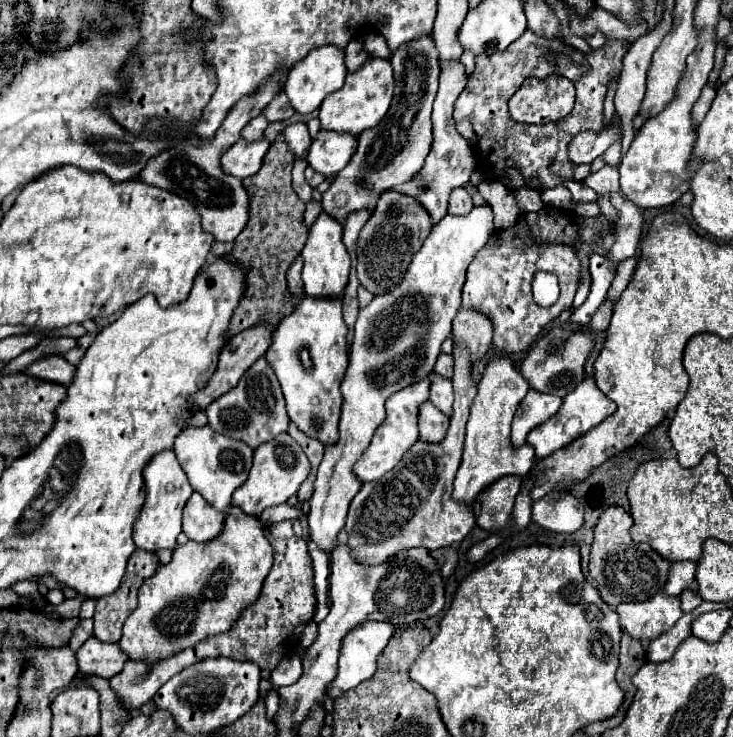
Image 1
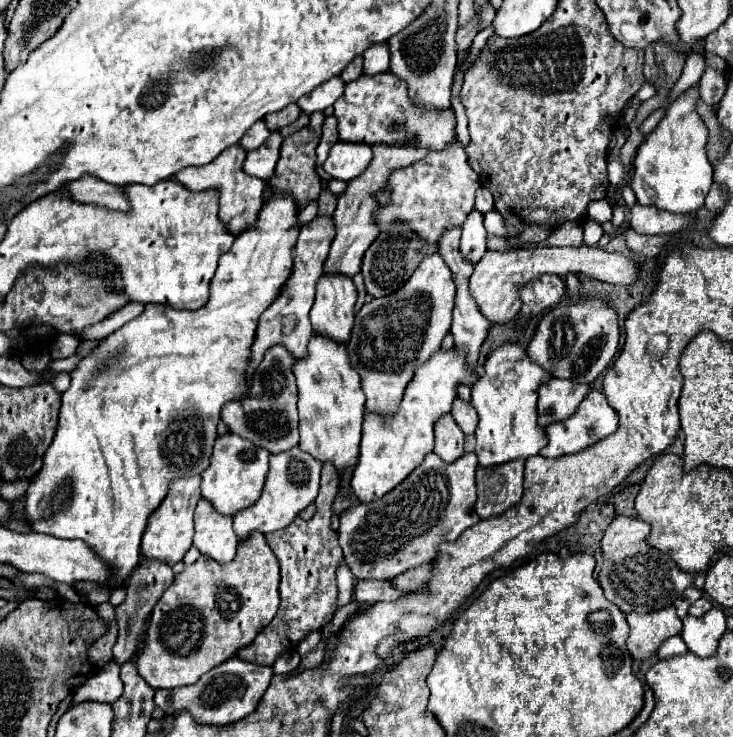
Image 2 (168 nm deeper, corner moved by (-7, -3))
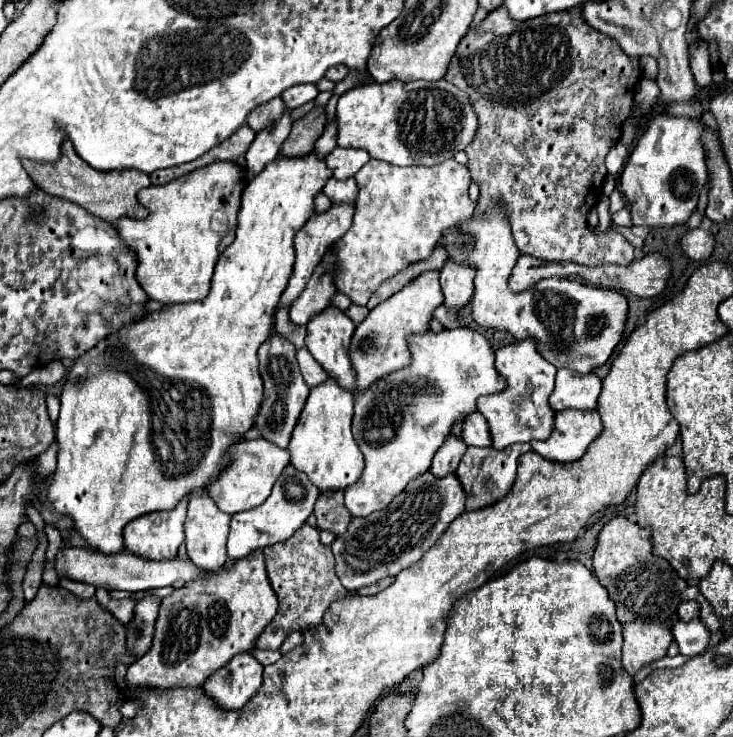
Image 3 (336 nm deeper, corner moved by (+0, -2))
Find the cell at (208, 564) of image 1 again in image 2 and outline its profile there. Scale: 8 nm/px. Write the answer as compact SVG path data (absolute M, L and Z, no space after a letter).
M255 532L247 544L239 544L237 556L231 564L215 564L215 560L201 556L175 576L173 584L163 592L155 604L147 628L147 644L139 656L139 676L151 688L177 688L195 684L199 676L211 668L233 658L237 650L249 646L255 636L275 618L279 610L279 562L265 542L265 536Z

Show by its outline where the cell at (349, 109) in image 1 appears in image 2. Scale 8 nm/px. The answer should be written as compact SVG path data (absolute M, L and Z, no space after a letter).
M383 72L383 74L377 74L377 76L365 76L363 74L357 80L347 82L343 96L333 106L335 106L335 118L339 122L339 140L341 142L369 144L369 146L375 146L375 144L397 146L397 144L413 144L413 142L419 142L417 144L419 148L423 146L429 152L439 152L439 150L445 150L453 142L453 138L457 136L457 128L455 128L457 126L457 120L455 120L453 108L433 110L429 114L423 112L423 108L409 98L407 84L403 84L401 78L391 76L391 72Z

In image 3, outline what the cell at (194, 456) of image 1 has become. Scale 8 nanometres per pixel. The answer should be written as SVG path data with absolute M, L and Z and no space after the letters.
M264 439L234 443L234 447L228 447L226 455L230 457L230 463L208 485L206 493L214 499L214 503L220 507L220 511L230 513L230 515L262 505L266 501L266 497L270 495L272 485L278 479L280 471L290 463L288 449L280 449Z

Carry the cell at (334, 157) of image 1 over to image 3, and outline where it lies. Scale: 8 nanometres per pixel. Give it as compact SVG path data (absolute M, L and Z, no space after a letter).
M336 147L336 149L332 149L332 153L326 155L326 165L332 171L334 179L354 177L368 161L370 161L370 155L360 149L352 151L352 149Z

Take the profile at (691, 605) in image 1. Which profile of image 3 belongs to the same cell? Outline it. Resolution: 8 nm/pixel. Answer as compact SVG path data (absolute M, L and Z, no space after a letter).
M684 601L684 603L680 603L680 607L678 607L678 617L680 617L682 621L698 619L698 615L700 615L700 605L698 605L696 601Z

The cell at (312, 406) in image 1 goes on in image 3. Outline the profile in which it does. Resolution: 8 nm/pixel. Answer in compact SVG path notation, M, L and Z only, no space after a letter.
M328 379L310 389L306 405L292 431L292 439L288 443L290 463L298 471L304 471L320 491L346 489L348 485L360 479L364 457L350 431L352 411L354 411L354 393L344 391L336 383L336 379Z

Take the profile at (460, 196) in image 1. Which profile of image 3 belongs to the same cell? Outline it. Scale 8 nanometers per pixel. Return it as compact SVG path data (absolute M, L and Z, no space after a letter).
M452 259L444 263L440 285L446 307L462 307L464 303L470 303L474 295L474 275L476 269L468 267L468 263L452 263Z

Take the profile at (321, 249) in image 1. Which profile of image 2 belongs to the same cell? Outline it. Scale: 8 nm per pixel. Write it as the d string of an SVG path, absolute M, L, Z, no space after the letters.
M321 276L315 304L311 308L313 334L335 340L337 344L347 344L353 328L355 300L357 290L353 280L343 280L341 276Z

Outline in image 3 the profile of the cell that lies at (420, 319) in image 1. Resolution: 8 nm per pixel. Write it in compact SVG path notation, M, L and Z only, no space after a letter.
M424 271L420 277L412 279L400 293L394 293L384 303L376 305L368 317L356 325L356 331L350 341L350 361L356 373L356 391L364 393L364 389L372 387L376 379L384 379L410 363L408 337L416 333L426 333L430 329L430 319L434 317L436 307L444 301L444 293L438 281L438 271Z

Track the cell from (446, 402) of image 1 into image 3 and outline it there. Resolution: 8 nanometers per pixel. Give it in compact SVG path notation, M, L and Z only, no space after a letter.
M474 411L468 419L462 423L462 439L466 445L476 445L476 447L488 447L490 445L490 431L486 419Z

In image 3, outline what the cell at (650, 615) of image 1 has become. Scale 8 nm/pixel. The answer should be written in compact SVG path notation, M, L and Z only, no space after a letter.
M624 623L624 647L622 647L622 665L634 675L644 665L666 655L668 645L672 643L672 633L664 623Z

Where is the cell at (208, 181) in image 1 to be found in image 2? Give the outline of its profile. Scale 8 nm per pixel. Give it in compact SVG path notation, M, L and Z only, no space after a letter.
M235 144L235 148L227 148L227 152L221 152L221 156L217 156L211 164L203 166L203 168L185 168L183 172L175 174L175 180L179 180L181 184L185 184L189 190L199 192L199 190L209 190L209 188L217 188L221 194L221 210L219 216L221 220L227 224L231 234L239 234L243 232L243 228L251 226L257 220L259 208L263 204L263 192L265 192L265 182L259 178L253 178L249 174L243 172L243 162L245 162L245 150L237 148L239 144Z

